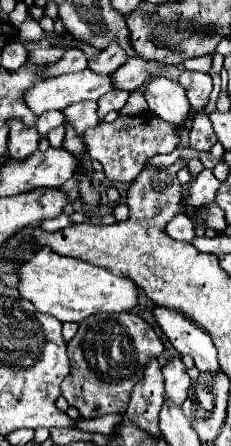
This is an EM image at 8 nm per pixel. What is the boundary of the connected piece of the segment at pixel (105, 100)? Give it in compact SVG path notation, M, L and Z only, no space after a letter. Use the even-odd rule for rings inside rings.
M125 91L125 95L103 95L99 101L97 101L97 105L99 105L99 117L103 119L109 111L119 111L123 105L125 105L125 101L127 101L127 97L129 97L129 93Z

